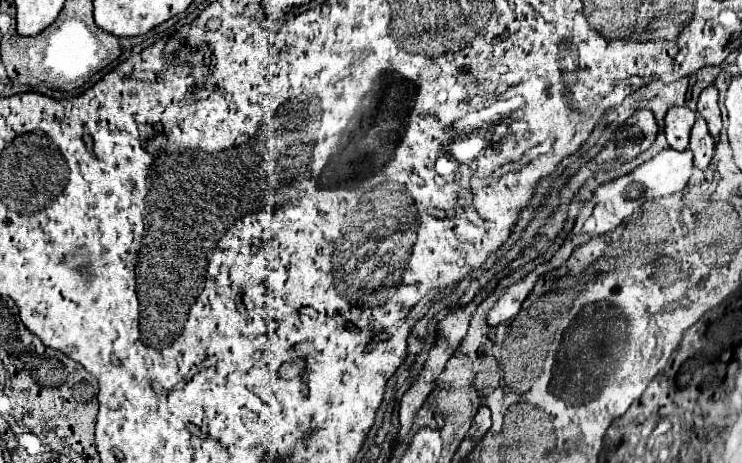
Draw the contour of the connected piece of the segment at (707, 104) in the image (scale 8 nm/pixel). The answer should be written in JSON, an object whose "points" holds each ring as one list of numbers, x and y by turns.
{"points":[[709,85,707,89,701,91,699,101,697,101,697,111,707,121,709,133,715,141,719,141,719,131,721,131,721,113,719,113,717,97,719,97,717,89,713,85]]}

